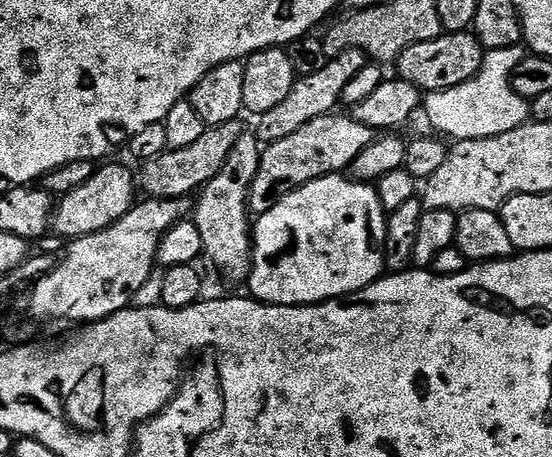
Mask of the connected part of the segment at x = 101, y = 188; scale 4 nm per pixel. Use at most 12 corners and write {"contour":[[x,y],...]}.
{"contour":[[95,168],[57,202],[53,232],[96,235],[136,204],[136,173]]}

